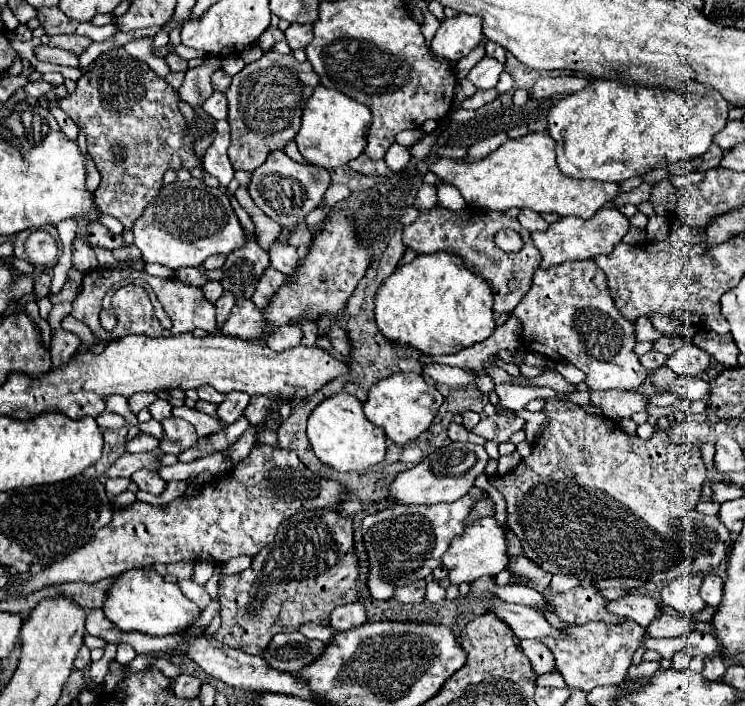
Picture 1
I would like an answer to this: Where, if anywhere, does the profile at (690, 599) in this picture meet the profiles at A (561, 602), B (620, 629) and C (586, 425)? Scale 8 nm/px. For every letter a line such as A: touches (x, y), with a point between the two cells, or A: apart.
A: apart
B: apart
C: touches (674, 578)

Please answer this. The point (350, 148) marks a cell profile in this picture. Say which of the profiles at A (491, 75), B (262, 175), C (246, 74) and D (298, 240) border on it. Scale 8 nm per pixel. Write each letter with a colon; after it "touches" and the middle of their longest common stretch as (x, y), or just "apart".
A: apart
B: touches (318, 165)
C: touches (302, 111)
D: apart

